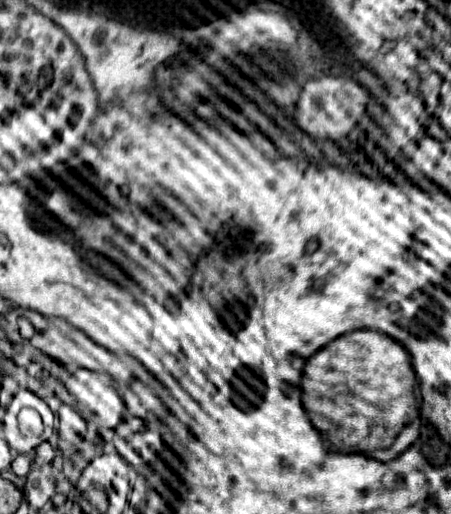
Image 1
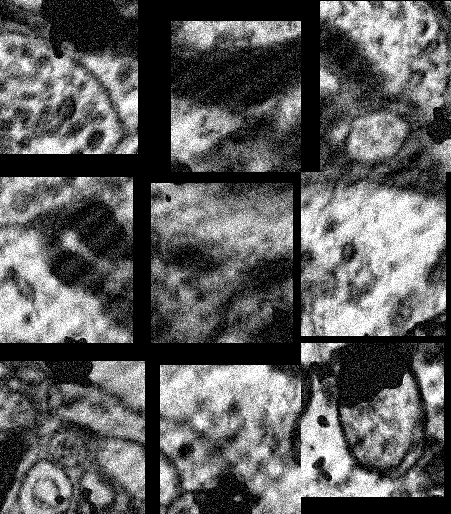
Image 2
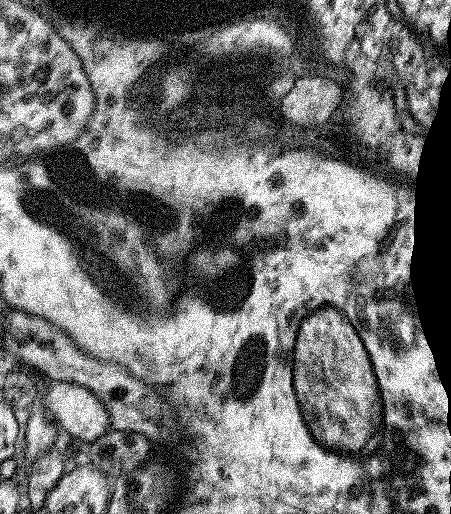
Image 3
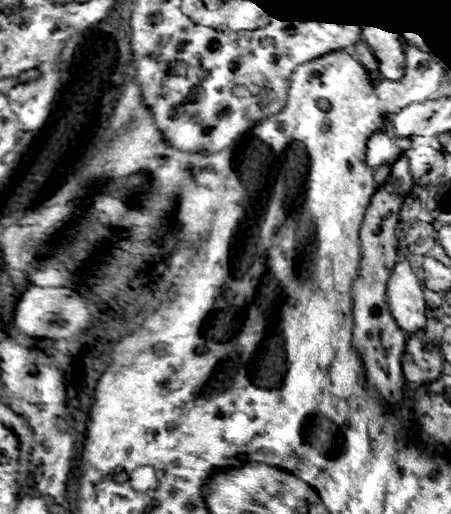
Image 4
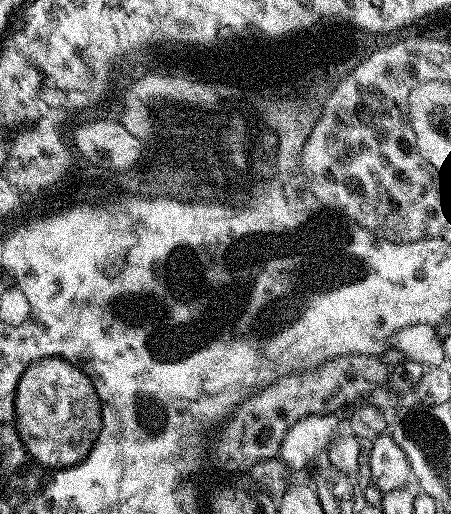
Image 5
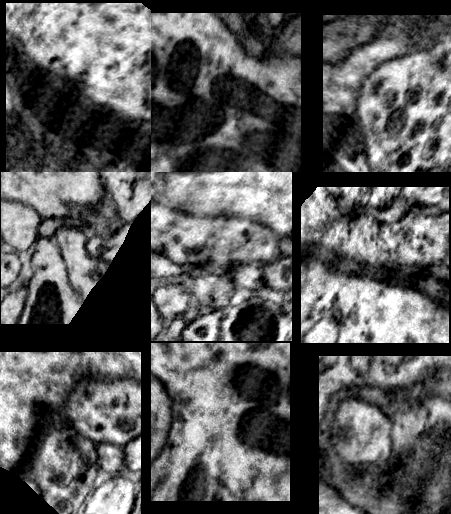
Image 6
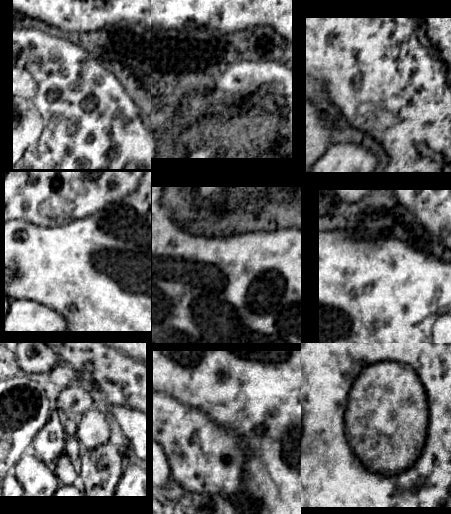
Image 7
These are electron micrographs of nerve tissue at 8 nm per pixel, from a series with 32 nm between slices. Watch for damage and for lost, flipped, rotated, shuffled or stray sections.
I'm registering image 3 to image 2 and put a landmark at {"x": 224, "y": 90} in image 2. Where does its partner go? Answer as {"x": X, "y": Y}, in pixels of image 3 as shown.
{"x": 159, "y": 19}

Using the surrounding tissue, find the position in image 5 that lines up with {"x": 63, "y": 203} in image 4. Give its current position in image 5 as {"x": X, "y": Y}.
{"x": 215, "y": 96}

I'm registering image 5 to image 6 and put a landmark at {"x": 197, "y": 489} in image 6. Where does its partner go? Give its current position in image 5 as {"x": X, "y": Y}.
{"x": 157, "y": 417}

